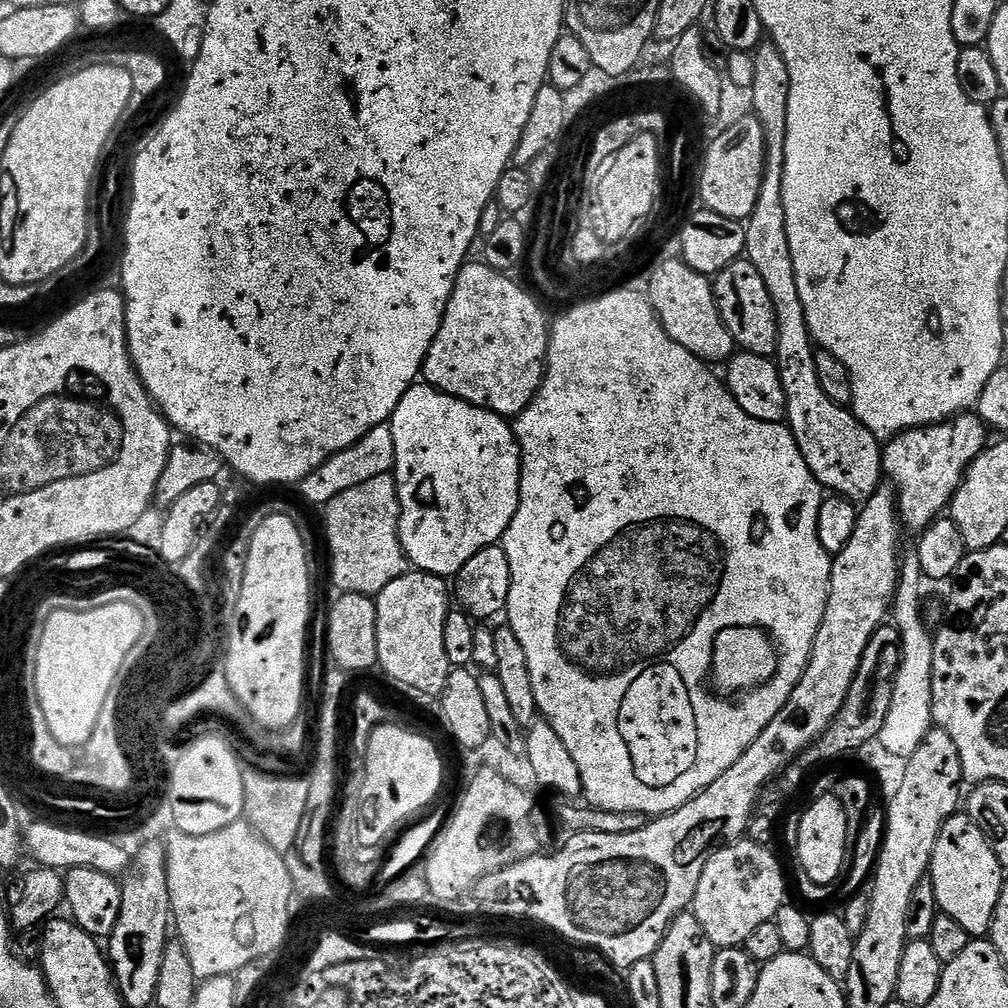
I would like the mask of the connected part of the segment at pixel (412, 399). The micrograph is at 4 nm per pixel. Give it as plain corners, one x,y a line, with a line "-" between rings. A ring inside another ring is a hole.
423,382
413,384
410,390
406,390
406,394
402,394
402,402
398,402
390,425
393,430
394,454
396,455
394,475
400,499
400,541
404,552
408,555
413,569
445,578
455,577
456,573
466,565
466,562
474,557
474,554
478,554
484,547
499,545
503,541
504,532
510,526
520,505
520,443
516,441
513,425
496,412
479,408
445,392
439,392
438,389
431,388
429,384

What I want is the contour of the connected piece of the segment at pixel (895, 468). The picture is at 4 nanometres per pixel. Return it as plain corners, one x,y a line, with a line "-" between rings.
961,414
943,424
928,428
912,428
902,432
883,445
883,475
890,479
896,490
896,506
900,523
913,534
919,534
949,507
952,496
960,489
964,473
989,447
989,429
984,427
979,416

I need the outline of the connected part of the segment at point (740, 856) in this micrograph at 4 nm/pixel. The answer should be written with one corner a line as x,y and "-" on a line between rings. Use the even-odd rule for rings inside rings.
745,838
717,848
710,862
706,862
706,870
702,870
702,878
698,878
698,890
690,911
698,918
704,936
713,948
747,945
750,934
754,934
758,926
773,923
778,910
786,903
784,872
772,850

